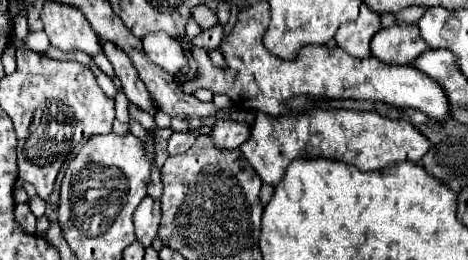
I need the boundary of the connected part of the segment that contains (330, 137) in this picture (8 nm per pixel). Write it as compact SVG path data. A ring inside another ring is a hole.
M312 109L310 113L292 113L278 119L258 113L252 127L252 137L240 147L246 161L254 167L262 183L268 185L278 185L284 177L286 167L294 159L306 157L306 153L314 153L314 157L346 161L362 171L374 171L398 161L420 163L428 149L430 141L404 119L394 121L374 111L348 109Z

